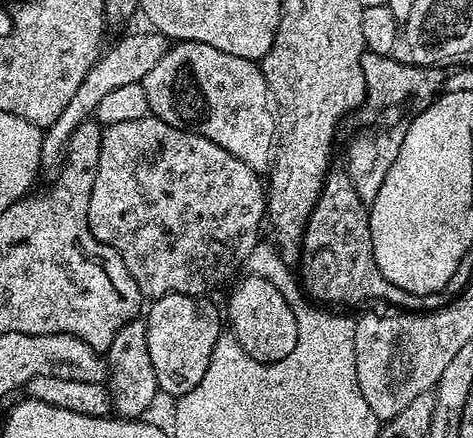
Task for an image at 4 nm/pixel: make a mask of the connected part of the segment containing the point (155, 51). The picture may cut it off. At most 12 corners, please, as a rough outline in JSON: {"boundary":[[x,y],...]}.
{"boundary":[[128,33],[86,71],[44,130],[41,170],[55,174],[68,140],[114,87],[143,82],[169,38]]}

